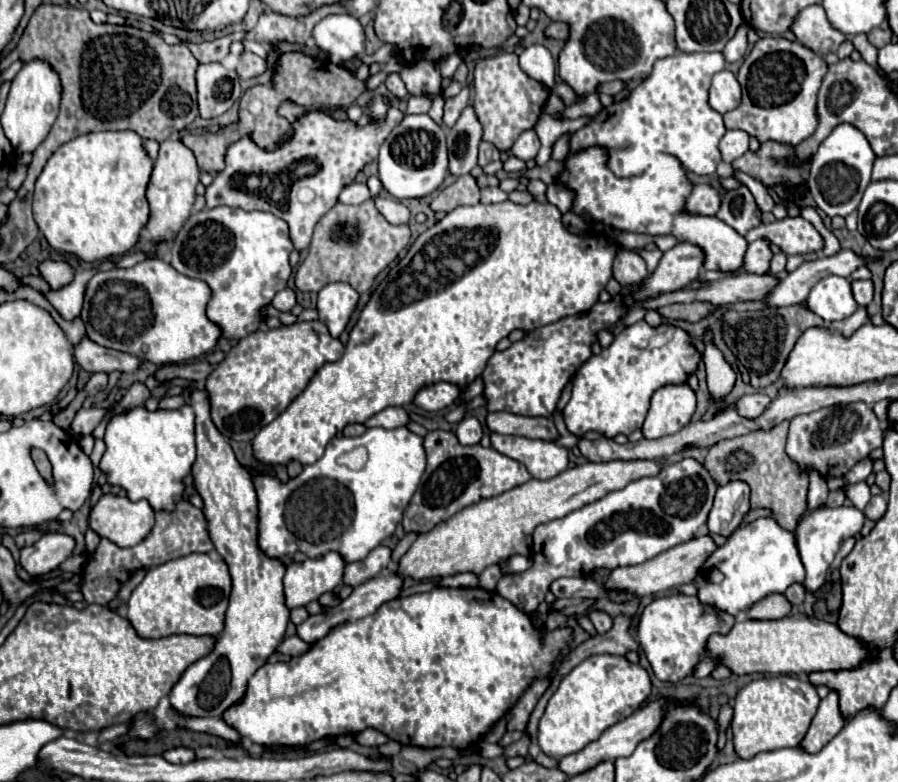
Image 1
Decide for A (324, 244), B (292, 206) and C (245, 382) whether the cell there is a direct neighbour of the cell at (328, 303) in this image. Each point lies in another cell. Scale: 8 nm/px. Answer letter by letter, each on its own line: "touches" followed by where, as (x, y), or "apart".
A: touches (340, 281)
B: apart
C: touches (327, 328)

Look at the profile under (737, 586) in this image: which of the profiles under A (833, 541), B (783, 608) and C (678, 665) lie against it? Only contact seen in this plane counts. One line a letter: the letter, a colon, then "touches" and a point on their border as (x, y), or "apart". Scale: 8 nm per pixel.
A: touches (799, 555)
B: touches (763, 597)
C: touches (714, 608)

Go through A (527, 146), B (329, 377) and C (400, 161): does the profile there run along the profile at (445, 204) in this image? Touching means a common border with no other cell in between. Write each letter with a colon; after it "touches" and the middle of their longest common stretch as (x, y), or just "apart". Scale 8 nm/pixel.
A: apart
B: touches (462, 205)
C: touches (438, 189)

